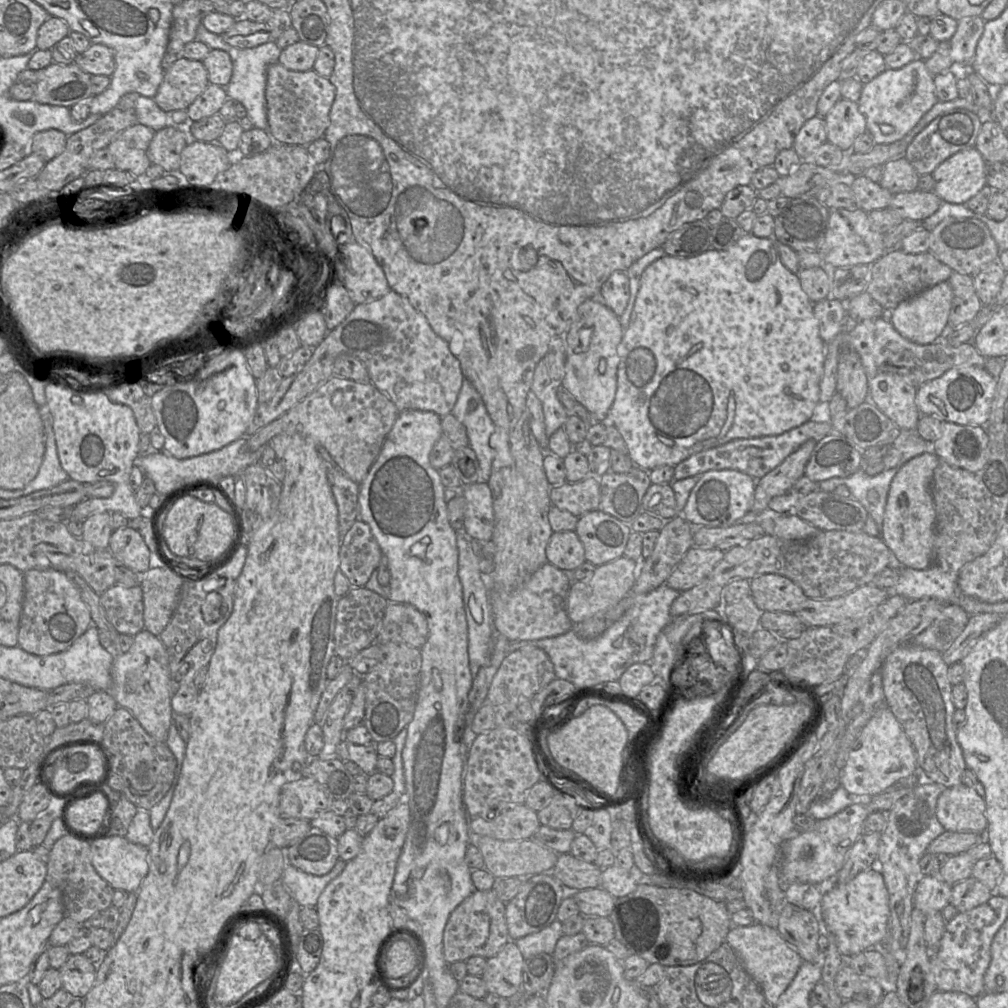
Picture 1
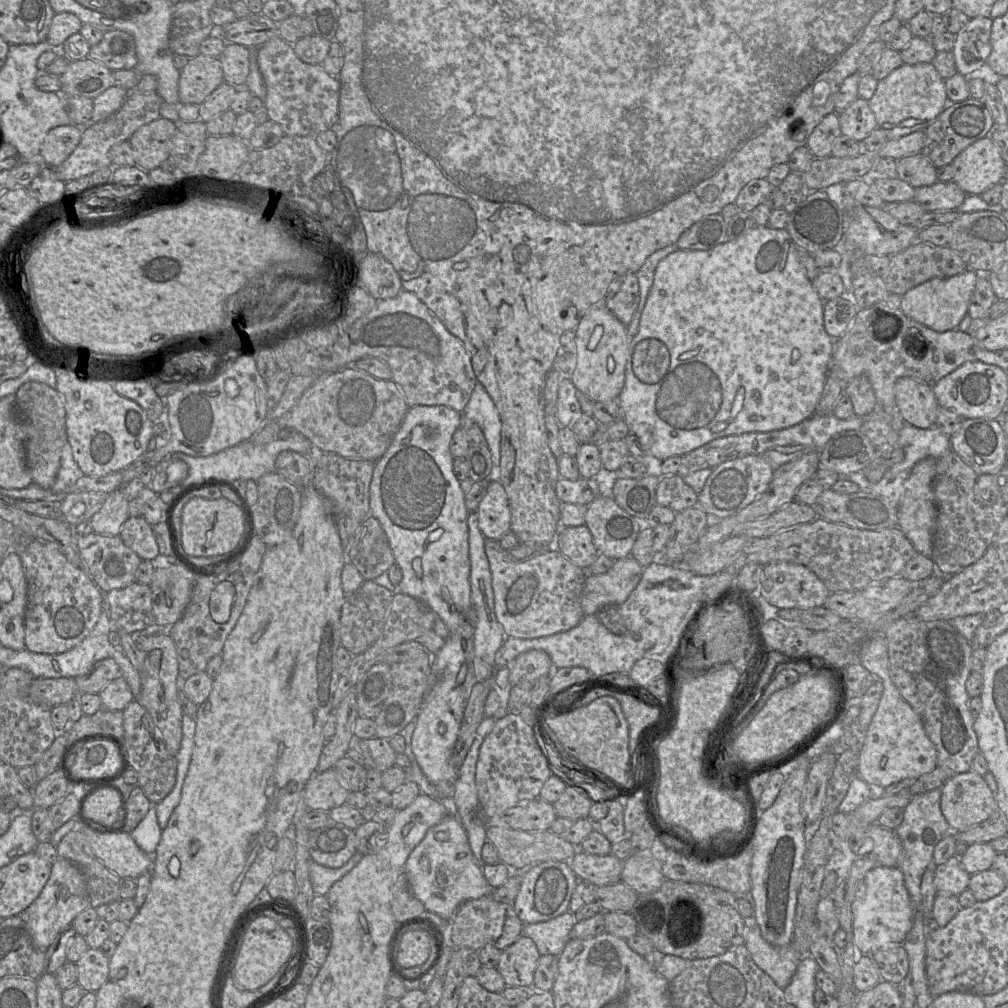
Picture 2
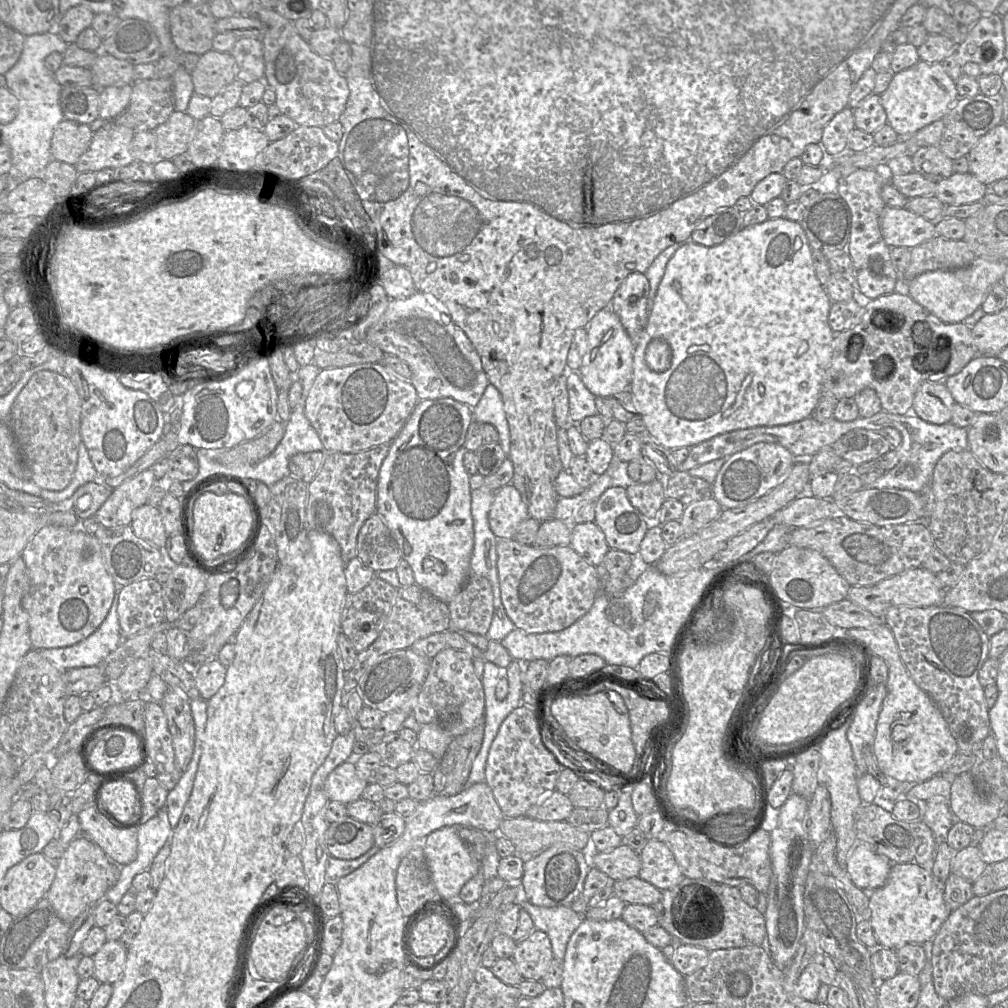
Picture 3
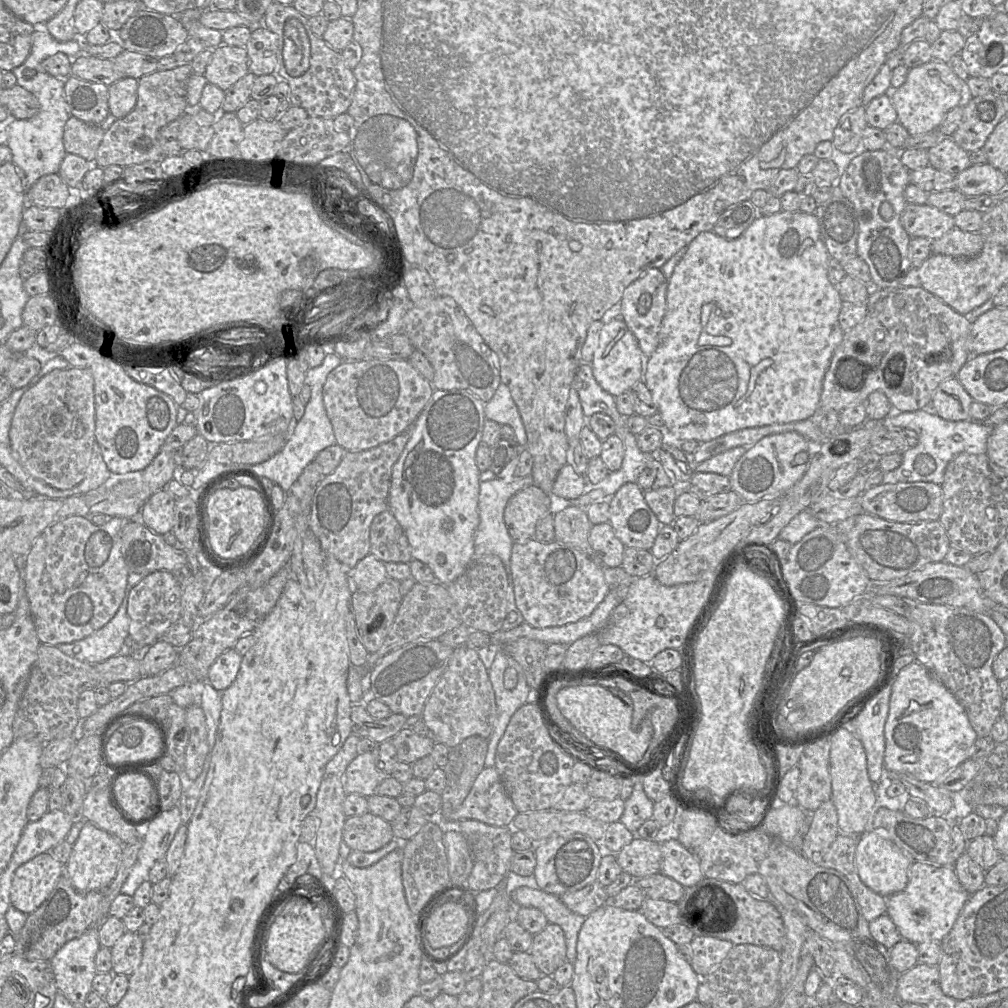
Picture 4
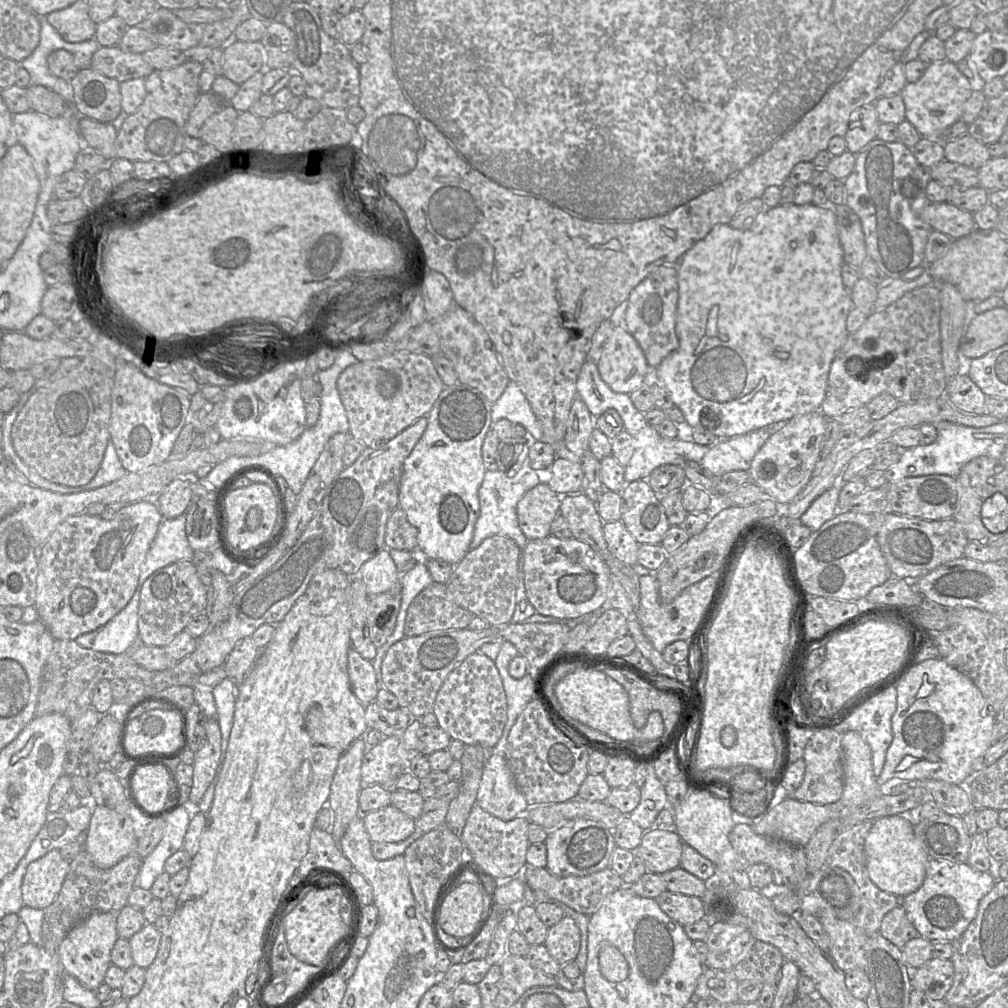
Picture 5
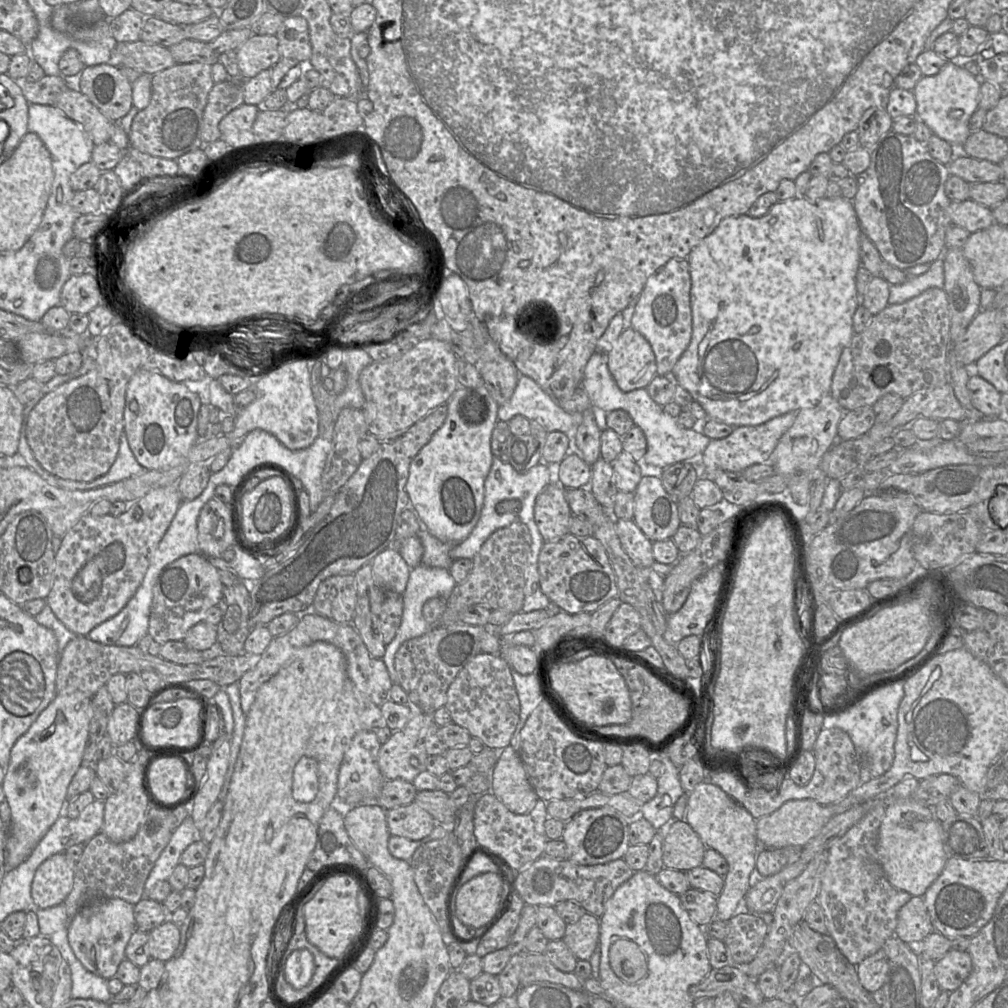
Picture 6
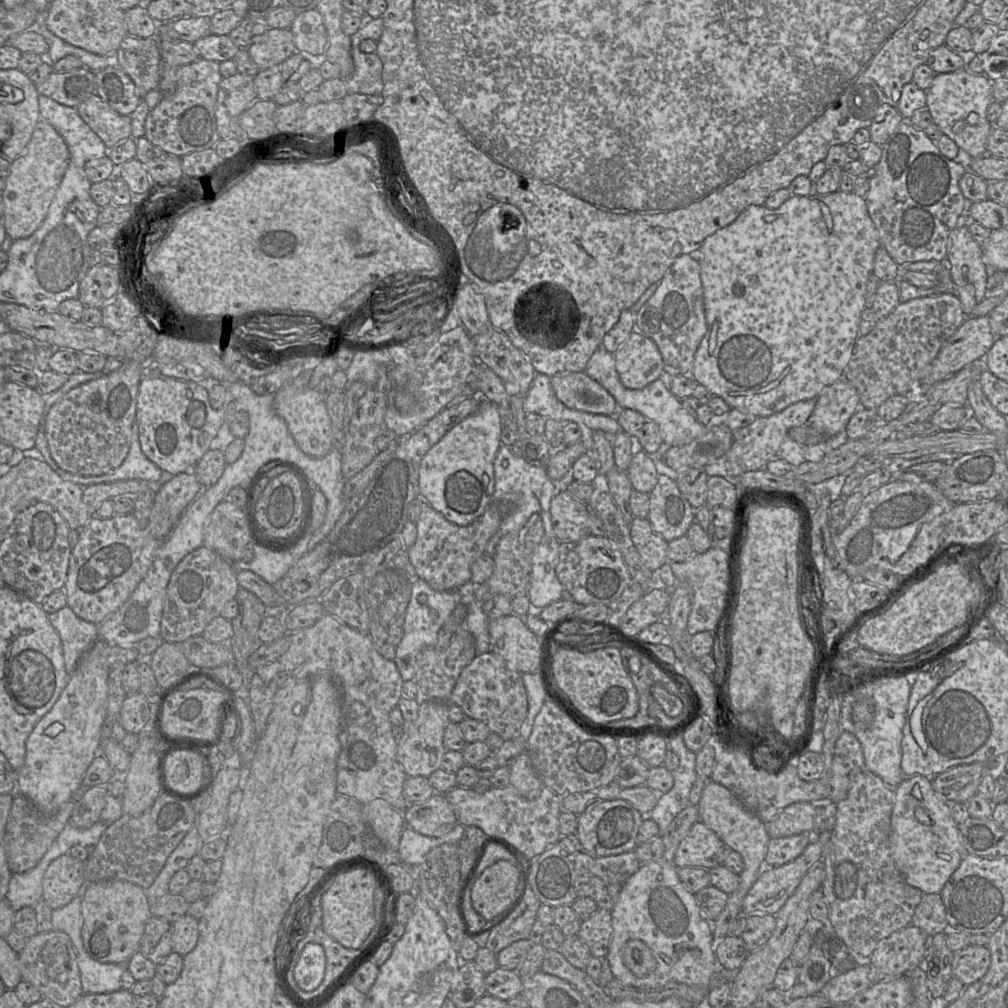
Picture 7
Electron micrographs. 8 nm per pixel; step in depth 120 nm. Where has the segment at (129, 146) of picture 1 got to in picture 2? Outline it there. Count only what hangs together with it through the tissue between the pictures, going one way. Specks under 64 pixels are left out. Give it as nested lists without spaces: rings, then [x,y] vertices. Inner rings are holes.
[[[161,117],[140,127],[128,140],[136,166],[146,172],[160,167],[170,156],[175,132],[176,124]]]

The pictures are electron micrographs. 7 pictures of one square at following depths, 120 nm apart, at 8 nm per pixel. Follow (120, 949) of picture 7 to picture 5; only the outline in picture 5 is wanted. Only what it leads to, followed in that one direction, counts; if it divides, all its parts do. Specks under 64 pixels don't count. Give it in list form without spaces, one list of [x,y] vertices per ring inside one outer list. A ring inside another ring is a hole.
[[[96,912],[76,925],[62,940],[57,955],[65,973],[74,976],[85,988],[95,991],[112,965],[111,950],[119,939],[116,922],[118,912]]]

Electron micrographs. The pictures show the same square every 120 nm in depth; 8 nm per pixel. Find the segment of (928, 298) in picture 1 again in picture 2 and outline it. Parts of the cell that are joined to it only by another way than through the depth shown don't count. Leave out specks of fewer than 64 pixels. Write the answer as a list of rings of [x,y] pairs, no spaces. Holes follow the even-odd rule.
[[[966,270],[955,276],[929,280],[906,292],[902,296],[900,309],[909,318],[934,331],[957,329],[963,318],[968,315],[978,277],[977,272]]]

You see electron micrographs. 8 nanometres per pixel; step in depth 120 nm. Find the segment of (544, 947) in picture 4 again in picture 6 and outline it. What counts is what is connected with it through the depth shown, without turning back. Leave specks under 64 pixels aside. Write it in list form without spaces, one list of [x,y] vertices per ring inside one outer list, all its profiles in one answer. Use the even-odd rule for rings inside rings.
[[[586,913],[574,924],[567,924],[562,940],[578,960],[588,960],[598,949],[599,918]]]

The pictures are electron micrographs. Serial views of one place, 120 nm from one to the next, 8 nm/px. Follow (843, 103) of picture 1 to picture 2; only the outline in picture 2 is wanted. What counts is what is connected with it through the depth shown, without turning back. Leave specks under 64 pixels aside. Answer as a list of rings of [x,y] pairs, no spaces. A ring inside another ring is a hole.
[[[857,98],[844,111],[839,113],[839,122],[842,135],[861,142],[872,131],[878,128],[876,117],[863,98]]]

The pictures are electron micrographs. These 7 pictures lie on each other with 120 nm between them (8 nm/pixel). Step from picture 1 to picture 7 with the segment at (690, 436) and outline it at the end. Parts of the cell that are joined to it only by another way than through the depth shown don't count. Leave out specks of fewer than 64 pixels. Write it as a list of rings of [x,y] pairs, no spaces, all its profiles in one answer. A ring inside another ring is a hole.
[[[837,190],[831,194],[791,196],[776,209],[764,205],[750,205],[745,208],[731,224],[707,238],[698,254],[695,254],[701,266],[707,332],[694,355],[691,377],[712,395],[721,397],[730,409],[750,413],[757,418],[771,416],[793,403],[816,398],[826,387],[843,378],[859,337],[861,314],[866,308],[867,281],[872,274],[878,247],[880,240],[868,213],[865,198],[854,192]]]

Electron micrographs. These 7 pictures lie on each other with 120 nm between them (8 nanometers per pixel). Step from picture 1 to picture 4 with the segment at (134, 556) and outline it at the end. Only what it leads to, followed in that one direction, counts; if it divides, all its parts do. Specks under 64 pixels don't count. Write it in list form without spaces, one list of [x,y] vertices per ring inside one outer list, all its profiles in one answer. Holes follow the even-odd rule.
[[[164,490],[153,493],[140,510],[140,520],[153,532],[164,535],[174,526],[175,500]]]

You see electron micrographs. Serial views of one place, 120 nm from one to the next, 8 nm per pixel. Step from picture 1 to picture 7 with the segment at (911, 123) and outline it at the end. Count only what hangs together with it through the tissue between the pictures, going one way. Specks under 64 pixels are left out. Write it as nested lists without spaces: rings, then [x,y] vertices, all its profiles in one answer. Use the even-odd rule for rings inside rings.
[[[966,67],[936,74],[931,87],[926,90],[926,108],[933,123],[972,158],[987,154],[987,140],[993,125],[988,121],[986,111],[993,100],[992,81],[985,75],[969,72]]]

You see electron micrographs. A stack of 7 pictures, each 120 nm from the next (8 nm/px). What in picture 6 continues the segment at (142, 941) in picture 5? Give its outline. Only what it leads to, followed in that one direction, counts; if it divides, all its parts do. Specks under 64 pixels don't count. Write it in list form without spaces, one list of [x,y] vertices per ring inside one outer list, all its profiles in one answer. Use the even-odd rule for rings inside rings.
[[[171,921],[149,931],[149,951],[152,959],[163,962],[175,956],[180,944],[180,929]]]

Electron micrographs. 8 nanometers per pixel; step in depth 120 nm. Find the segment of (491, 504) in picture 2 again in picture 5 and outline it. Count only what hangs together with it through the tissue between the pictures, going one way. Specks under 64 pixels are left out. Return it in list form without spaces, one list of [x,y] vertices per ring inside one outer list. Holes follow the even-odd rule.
[[[541,482],[528,490],[516,506],[518,525],[529,540],[538,540],[550,535],[550,525],[561,504],[561,495],[546,483]]]

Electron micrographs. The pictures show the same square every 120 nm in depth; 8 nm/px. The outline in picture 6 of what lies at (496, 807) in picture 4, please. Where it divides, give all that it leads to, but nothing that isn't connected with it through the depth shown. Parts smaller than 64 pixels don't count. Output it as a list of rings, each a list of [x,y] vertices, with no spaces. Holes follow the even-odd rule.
[[[505,747],[490,775],[492,792],[514,814],[528,814],[538,801],[519,753]]]

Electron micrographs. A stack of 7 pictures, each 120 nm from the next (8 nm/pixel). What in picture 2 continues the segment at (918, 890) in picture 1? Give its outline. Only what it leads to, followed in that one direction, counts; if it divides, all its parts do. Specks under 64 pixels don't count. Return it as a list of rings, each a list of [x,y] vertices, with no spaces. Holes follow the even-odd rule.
[[[953,855],[936,866],[934,883],[938,894],[957,896],[968,888],[971,875],[964,870],[960,858]]]

